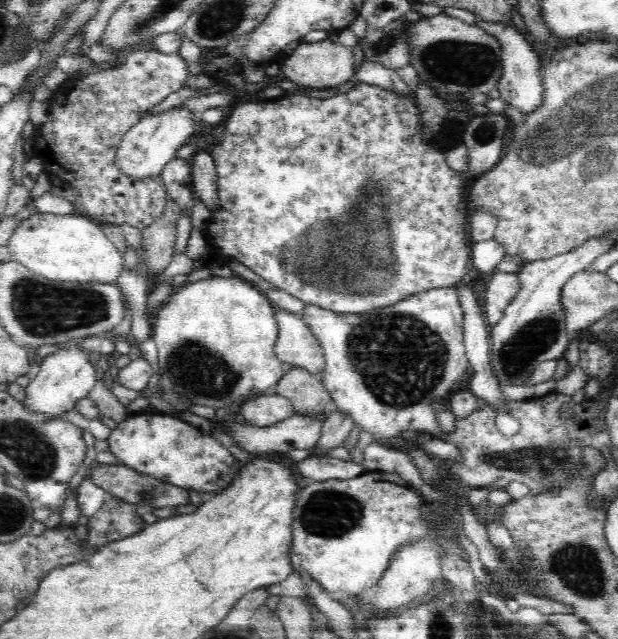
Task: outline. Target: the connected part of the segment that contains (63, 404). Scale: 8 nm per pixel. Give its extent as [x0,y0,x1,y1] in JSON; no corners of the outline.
[25,346,95,417]

